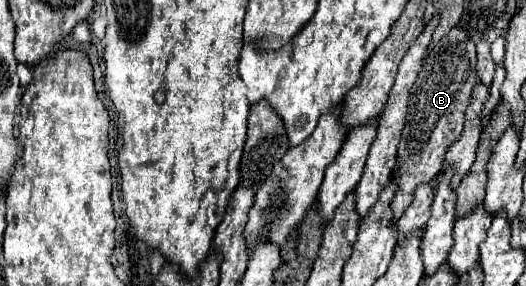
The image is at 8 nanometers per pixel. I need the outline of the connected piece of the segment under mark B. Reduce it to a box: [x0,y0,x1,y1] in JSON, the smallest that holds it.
[391,26,477,220]

